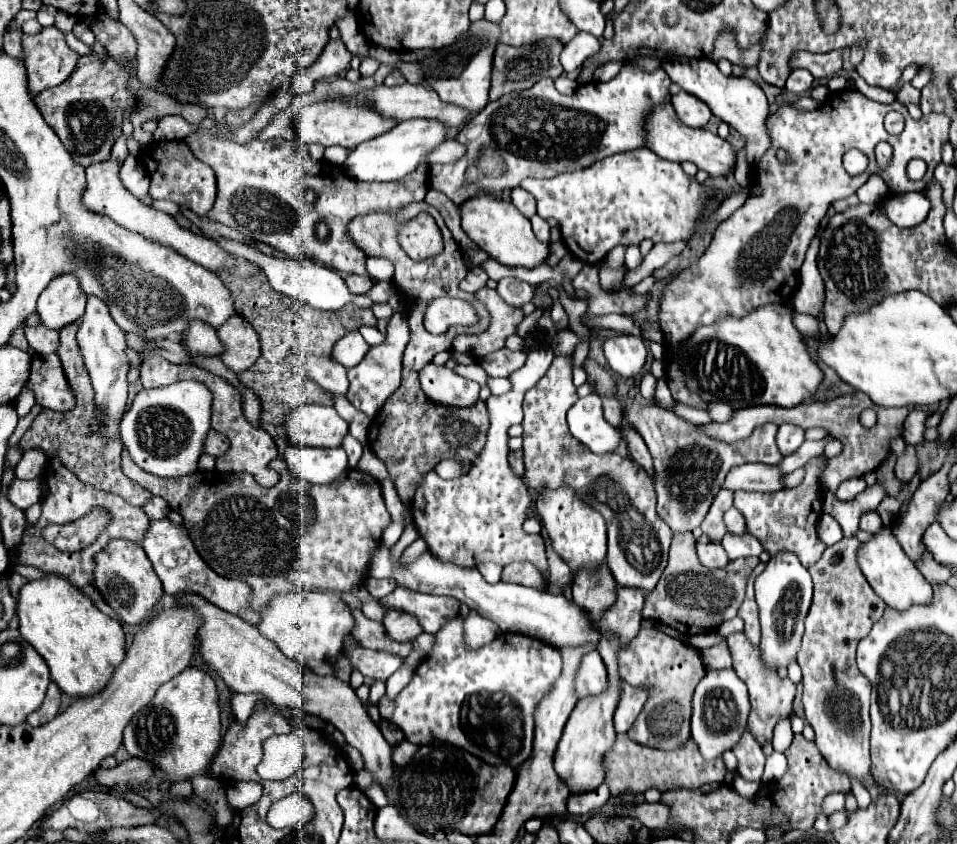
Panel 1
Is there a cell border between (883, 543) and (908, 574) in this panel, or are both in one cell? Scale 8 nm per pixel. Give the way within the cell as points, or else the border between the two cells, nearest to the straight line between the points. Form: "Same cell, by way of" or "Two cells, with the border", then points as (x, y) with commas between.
Same cell, by way of (894, 562)

